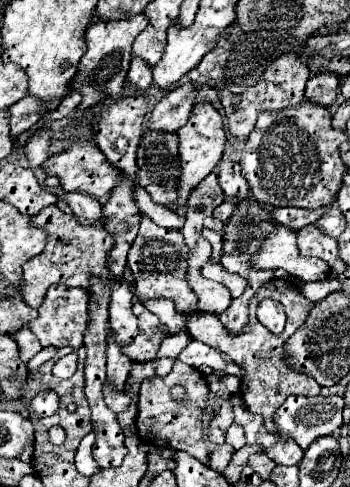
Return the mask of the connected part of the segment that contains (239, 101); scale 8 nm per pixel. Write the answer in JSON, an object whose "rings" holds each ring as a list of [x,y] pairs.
{"rings":[[[294,49],[282,53],[280,57],[276,57],[276,61],[272,61],[272,65],[268,65],[260,77],[260,81],[256,85],[248,88],[239,95],[232,94],[226,90],[221,93],[221,104],[228,119],[228,131],[236,137],[236,139],[246,139],[250,135],[250,131],[254,129],[256,117],[260,111],[264,109],[284,109],[284,107],[294,107],[298,103],[304,101],[304,89],[306,89],[306,81],[308,81],[308,65],[302,63],[298,59],[298,53],[294,53]]]}

